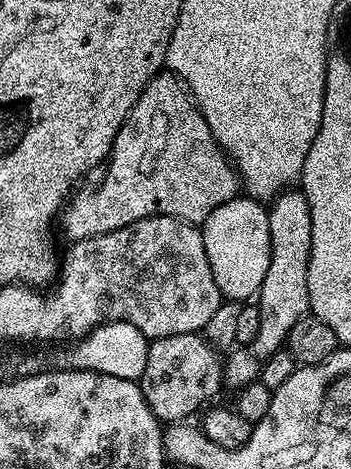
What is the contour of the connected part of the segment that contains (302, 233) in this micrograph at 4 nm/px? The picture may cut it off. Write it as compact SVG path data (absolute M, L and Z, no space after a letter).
M286 190L268 205L267 211L269 214L269 265L261 283L261 290L255 297L257 309L261 311L259 334L255 334L255 338L248 346L234 347L229 352L230 356L224 357L223 384L226 389L230 388L230 390L242 388L245 384L250 384L252 380L258 379L261 374L261 362L271 354L282 351L283 345L291 334L291 326L295 326L295 322L299 322L299 318L303 318L310 311L307 294L307 266L311 254L311 210L307 206L305 193L300 190Z

